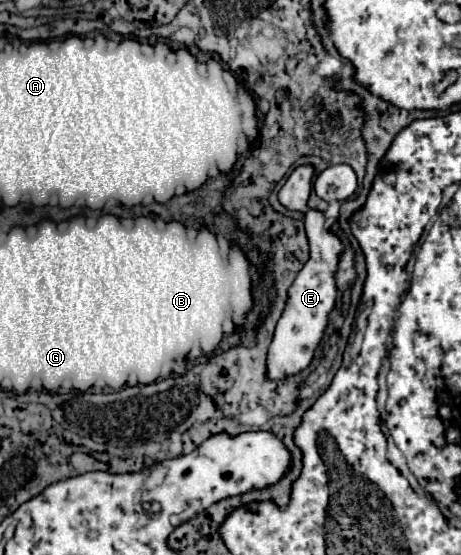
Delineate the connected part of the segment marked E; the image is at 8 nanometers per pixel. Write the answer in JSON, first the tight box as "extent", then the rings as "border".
{"extent":[267,209,343,379],"border":[[[313,209],[305,211],[305,229],[311,245],[311,259],[305,263],[305,267],[295,277],[295,283],[287,291],[287,303],[277,323],[277,337],[273,337],[273,343],[269,347],[269,357],[267,357],[269,379],[295,375],[311,363],[315,347],[319,345],[323,331],[327,327],[327,317],[335,307],[335,295],[337,295],[335,269],[343,245],[339,243],[337,235],[323,229],[323,223],[325,223],[325,215],[321,211],[313,211]]]}

